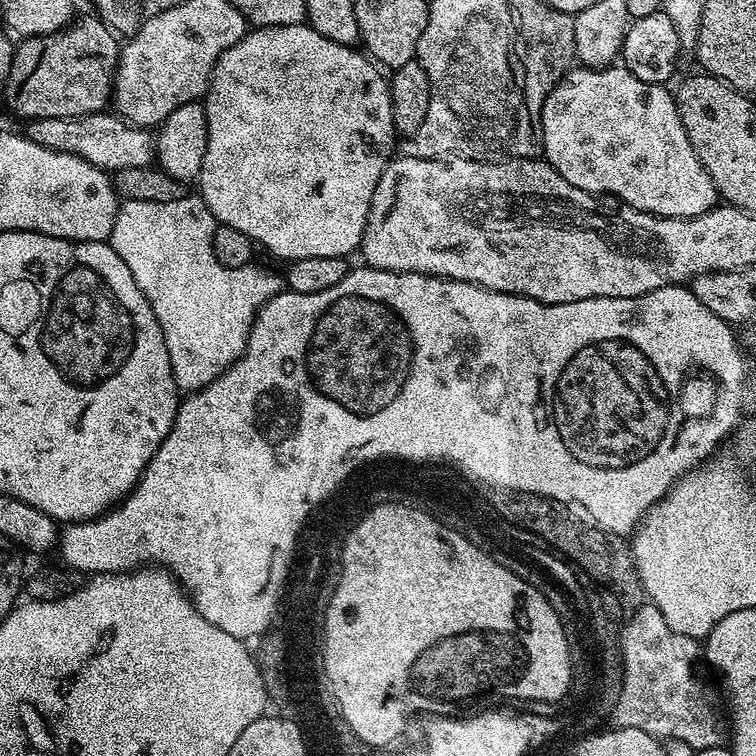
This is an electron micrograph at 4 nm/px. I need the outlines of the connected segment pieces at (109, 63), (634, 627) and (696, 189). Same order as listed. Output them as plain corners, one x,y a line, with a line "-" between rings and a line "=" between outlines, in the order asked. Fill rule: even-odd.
99,15
73,19
65,28
45,36
26,36
16,44
14,66
2,89
12,112
31,122
42,118
70,118
105,111
114,96
121,45
=
645,602
623,626
620,654
624,668
621,696
610,715
615,727
642,730
664,742
678,739
697,750
725,743
726,720
720,717
716,696
708,685
701,641
670,630
659,610
=
622,66
606,68
573,67
556,83
555,90
548,95
542,106
540,133
544,139
543,159
547,160
554,170
558,170
558,174
562,174
562,178
566,182
570,182
587,192
614,196
624,204
629,204
638,210
649,212
655,216
697,216
703,212
709,212
711,208
717,207
718,204
716,187
710,178
710,174
702,166
702,162
690,146
688,131
682,126
682,118
676,109
676,97
671,91
667,92
668,90
663,84
651,84
650,82
642,82
642,78
634,78
634,74
630,74

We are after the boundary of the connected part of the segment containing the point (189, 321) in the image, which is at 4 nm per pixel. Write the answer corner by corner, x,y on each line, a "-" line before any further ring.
186,194
176,201
174,211
176,216
118,214
110,243
118,258
130,266
138,290
146,294
162,326
177,388
191,394
217,380
244,353
260,307
282,291
282,280
264,268
227,268
214,258
212,239
217,225
207,215
196,220
196,212
205,211
199,195

